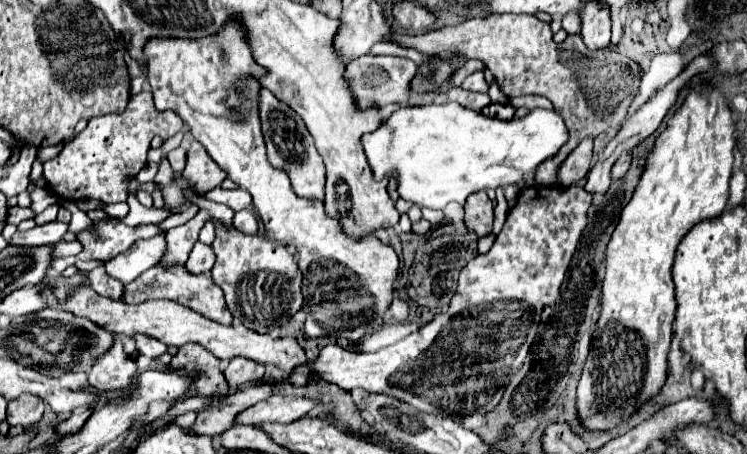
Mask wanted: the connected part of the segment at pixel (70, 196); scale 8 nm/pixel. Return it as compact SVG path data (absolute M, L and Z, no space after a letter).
M147 90L130 97L124 113L102 115L90 119L88 127L72 141L68 141L58 157L44 163L44 179L50 191L64 201L98 199L102 203L120 203L128 199L128 183L136 177L150 151L150 141L158 135L168 139L182 129L182 119L172 111L160 113L154 107L152 93Z

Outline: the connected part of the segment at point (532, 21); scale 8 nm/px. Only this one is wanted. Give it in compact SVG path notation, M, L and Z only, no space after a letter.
M534 15L472 17L452 27L430 29L422 35L396 33L394 41L422 53L460 53L468 59L480 59L492 71L502 93L510 99L520 95L548 97L554 111L564 117L570 139L560 149L558 157L552 157L538 167L538 185L558 185L562 161L584 137L596 137L610 127L618 127L640 85L640 67L628 57L612 51L588 51L580 35L568 35L564 43L554 43L550 25Z

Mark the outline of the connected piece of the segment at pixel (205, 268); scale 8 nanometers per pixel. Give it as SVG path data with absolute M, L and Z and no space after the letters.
M196 243L194 249L190 251L190 257L186 261L186 267L190 273L210 273L210 267L214 265L214 251L204 245L204 243Z

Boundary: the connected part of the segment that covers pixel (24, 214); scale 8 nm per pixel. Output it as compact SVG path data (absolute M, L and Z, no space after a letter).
M22 207L8 209L8 223L12 223L12 225L20 225L20 221L34 219L34 217L36 217L36 213L32 209L22 209Z

